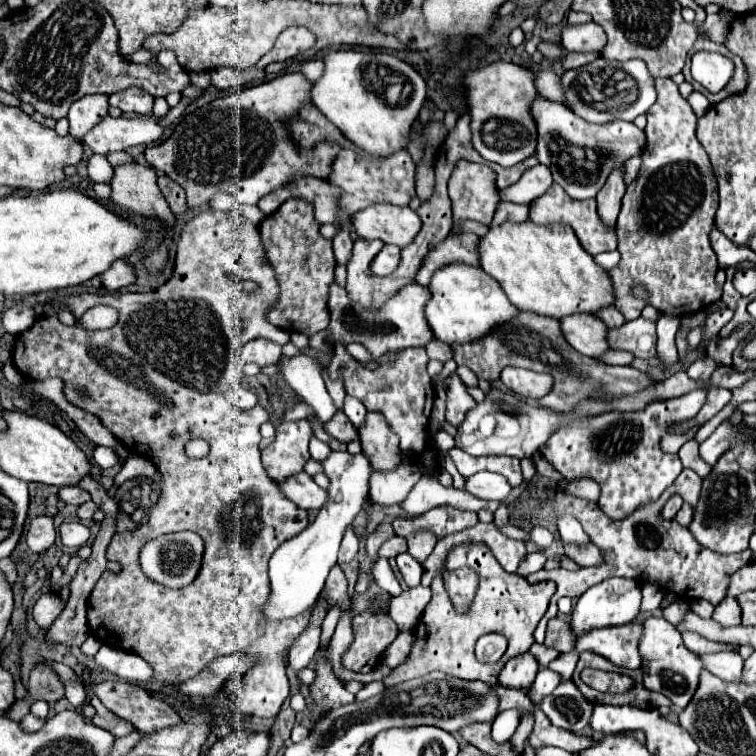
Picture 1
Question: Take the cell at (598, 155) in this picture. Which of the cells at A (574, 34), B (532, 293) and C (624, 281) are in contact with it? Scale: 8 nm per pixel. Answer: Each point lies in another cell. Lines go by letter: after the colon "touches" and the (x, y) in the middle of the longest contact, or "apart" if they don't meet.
A: apart
B: apart
C: touches (644, 141)

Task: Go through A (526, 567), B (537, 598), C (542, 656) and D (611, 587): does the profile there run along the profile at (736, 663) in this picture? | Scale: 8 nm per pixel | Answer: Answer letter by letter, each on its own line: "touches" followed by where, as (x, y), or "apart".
A: apart
B: apart
C: apart
D: apart

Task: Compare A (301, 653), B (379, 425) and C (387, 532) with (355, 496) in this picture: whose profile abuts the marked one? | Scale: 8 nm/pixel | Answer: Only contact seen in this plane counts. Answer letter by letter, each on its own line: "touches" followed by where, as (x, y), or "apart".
A: touches (318, 597)
B: touches (368, 460)
C: apart

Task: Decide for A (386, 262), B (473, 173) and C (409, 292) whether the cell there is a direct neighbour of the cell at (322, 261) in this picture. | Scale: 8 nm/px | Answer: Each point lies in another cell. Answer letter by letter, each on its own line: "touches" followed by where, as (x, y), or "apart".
A: apart
B: apart
C: touches (327, 306)

